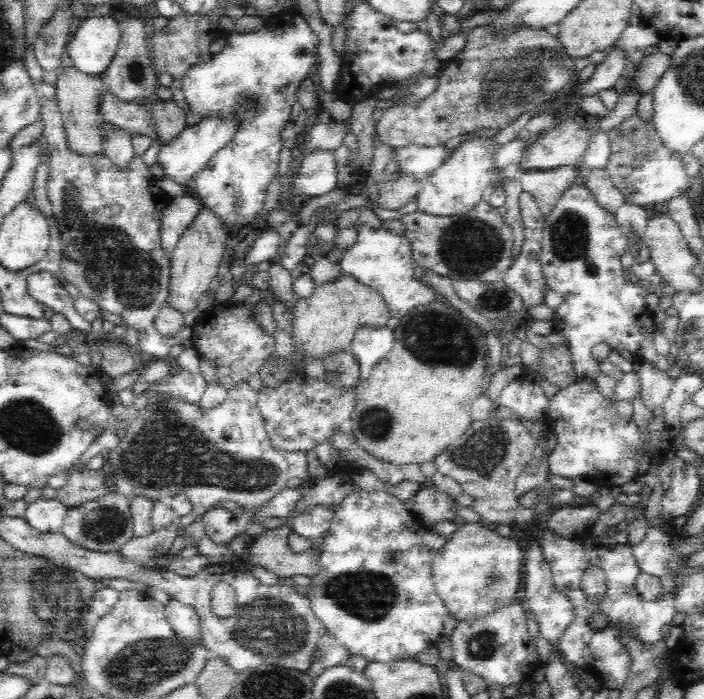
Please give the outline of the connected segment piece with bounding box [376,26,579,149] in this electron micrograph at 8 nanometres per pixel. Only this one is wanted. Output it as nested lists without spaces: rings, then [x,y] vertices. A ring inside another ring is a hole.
[[[478,26],[467,35],[460,54],[447,62],[431,95],[413,105],[393,105],[383,110],[376,124],[377,138],[386,141],[394,149],[410,148],[410,146],[427,149],[443,146],[446,141],[474,127],[483,126],[500,130],[538,104],[566,96],[578,88],[578,72],[574,63],[575,61],[570,61],[557,45],[552,31],[526,30],[516,34],[515,37],[503,40],[501,37],[488,37]]]

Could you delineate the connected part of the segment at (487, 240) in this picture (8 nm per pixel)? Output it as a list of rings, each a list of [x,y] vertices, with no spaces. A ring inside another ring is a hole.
[[[480,202],[468,214],[452,217],[432,217],[423,213],[400,216],[406,225],[405,234],[411,236],[415,265],[430,270],[432,274],[448,280],[479,280],[480,282],[500,282],[512,266],[513,233],[503,217],[489,202]]]

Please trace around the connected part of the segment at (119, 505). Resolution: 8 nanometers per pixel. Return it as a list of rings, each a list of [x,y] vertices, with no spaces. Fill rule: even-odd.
[[[108,493],[100,500],[85,502],[67,512],[61,533],[76,546],[91,551],[120,551],[135,537],[132,518],[127,507],[127,497],[122,493]]]

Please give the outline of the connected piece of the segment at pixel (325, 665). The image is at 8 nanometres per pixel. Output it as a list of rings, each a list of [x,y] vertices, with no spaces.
[[[325,634],[318,642],[308,675],[320,676],[324,670],[343,666],[350,654],[332,635]]]

